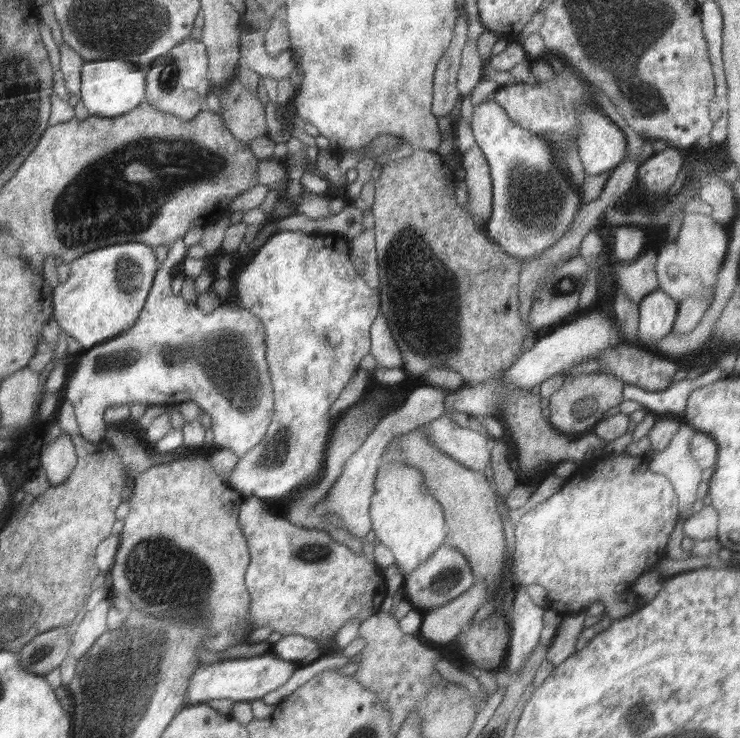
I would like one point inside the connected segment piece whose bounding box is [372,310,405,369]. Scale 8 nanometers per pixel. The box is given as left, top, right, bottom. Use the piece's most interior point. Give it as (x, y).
(387, 353)

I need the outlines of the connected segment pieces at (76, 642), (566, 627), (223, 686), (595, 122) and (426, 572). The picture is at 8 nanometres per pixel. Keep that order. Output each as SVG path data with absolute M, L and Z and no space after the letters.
M106 599L94 605L95 609L88 611L73 638L73 656L86 656L92 646L110 630L108 626L112 602Z
M580 611L576 616L564 617L563 626L558 627L558 632L547 650L546 659L554 666L559 666L562 662L576 651L576 642L584 628L586 612Z
M273 653L252 658L230 659L212 665L202 664L201 668L192 675L190 693L188 693L189 704L202 704L222 698L232 698L237 703L262 700L270 692L282 688L301 666L297 661L292 662Z
M586 106L580 109L582 109L582 114L578 118L580 122L578 122L578 134L576 134L575 142L585 174L596 176L596 174L618 167L628 153L626 134L605 113L595 112Z
M447 542L442 544L426 562L422 562L417 570L406 575L404 580L401 591L404 598L408 598L412 606L422 613L437 609L464 594L476 582L476 578L472 575L472 567L468 565L466 557Z

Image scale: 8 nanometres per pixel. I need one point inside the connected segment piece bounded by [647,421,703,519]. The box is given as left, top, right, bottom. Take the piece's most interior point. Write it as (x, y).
(675, 462)

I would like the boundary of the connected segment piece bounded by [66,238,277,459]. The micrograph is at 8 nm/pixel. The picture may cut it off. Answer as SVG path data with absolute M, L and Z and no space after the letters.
M183 238L170 245L166 262L161 262L148 305L142 310L140 320L130 334L116 338L106 344L92 348L83 354L75 373L67 385L67 401L75 407L80 430L93 443L108 439L107 411L114 406L150 404L174 406L184 402L198 402L203 412L212 416L214 442L220 448L234 450L244 459L269 434L275 420L277 395L274 378L268 360L268 332L258 314L244 306L224 303L216 312L208 314L198 302L186 301L174 292L176 264L187 257L188 249Z

